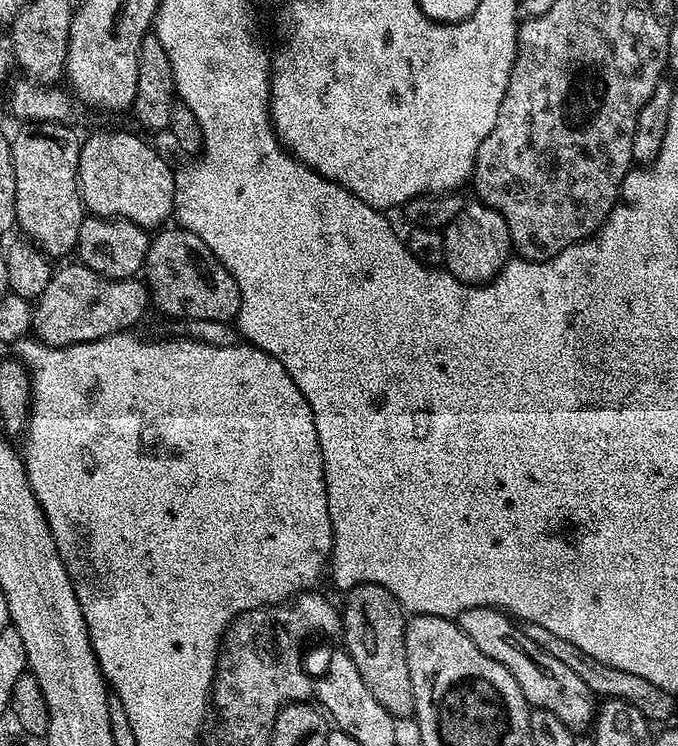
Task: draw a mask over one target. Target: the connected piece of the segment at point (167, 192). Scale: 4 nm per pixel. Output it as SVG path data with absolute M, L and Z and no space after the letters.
M96 132L80 145L80 197L91 215L134 222L145 230L169 223L176 173L146 141L132 132Z

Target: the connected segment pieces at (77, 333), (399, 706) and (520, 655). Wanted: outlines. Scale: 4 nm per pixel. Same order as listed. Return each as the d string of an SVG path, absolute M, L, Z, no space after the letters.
M73 262L65 268L57 267L50 278L50 286L42 290L40 297L34 301L32 310L32 332L35 339L43 344L49 344L55 348L65 348L71 344L82 342L94 342L107 336L115 336L125 330L132 330L136 323L147 314L150 309L150 297L148 285L143 279L111 280L94 270L90 270L85 264Z
M357 584L342 603L343 647L366 682L367 689L395 718L415 717L414 686L410 686L410 666L406 662L406 613L402 605L377 584Z
M474 606L460 613L458 623L460 629L466 634L466 638L470 638L470 642L474 642L474 646L478 646L478 650L482 650L486 658L494 658L494 662L501 664L514 678L514 682L518 682L522 694L532 708L550 710L550 714L562 718L562 722L566 722L566 726L573 730L584 727L587 729L595 721L598 698L590 690L590 686L586 686L586 682L582 682L582 678L578 678L578 674L570 670L570 666L558 662L558 658L554 658L549 652L530 642L523 627L509 613L490 606Z

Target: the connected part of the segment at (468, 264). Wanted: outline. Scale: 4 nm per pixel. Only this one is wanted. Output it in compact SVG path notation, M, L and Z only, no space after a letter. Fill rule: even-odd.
M479 202L467 203L443 233L443 265L464 284L482 284L492 280L507 264L513 249L506 220L492 207Z

